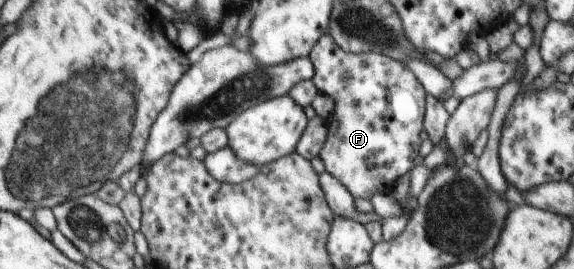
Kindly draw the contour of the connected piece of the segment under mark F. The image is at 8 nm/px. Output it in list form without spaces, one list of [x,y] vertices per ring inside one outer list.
[[[324,34],[307,56],[315,68],[312,81],[319,93],[326,94],[334,102],[333,114],[325,121],[327,136],[318,157],[324,171],[336,178],[354,199],[367,199],[375,192],[375,184],[395,184],[413,166],[413,158],[419,148],[419,132],[424,124],[427,94],[421,83],[403,65],[381,53],[350,53],[341,50],[330,34]]]

